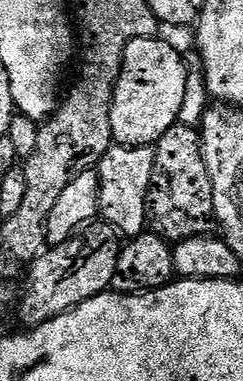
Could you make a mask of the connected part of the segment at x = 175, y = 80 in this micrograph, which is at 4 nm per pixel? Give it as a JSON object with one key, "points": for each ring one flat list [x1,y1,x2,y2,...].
{"points":[[135,38,123,54,111,106,111,130,114,141,126,148,156,145,159,137,178,123,184,95,191,87,191,73,185,65,184,55,161,39]]}

